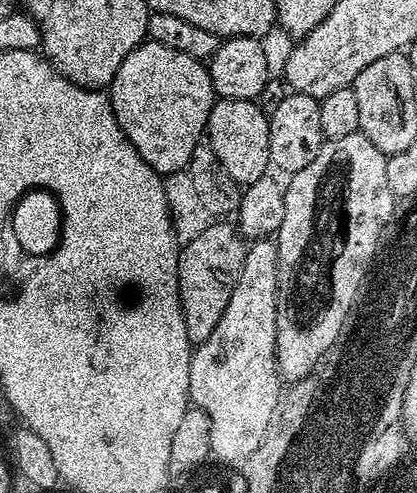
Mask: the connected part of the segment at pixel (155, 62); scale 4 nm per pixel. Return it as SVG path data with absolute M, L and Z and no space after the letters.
M146 40L127 52L127 60L119 64L107 93L119 128L157 174L182 173L188 167L191 152L206 137L215 101L209 67L202 59Z

